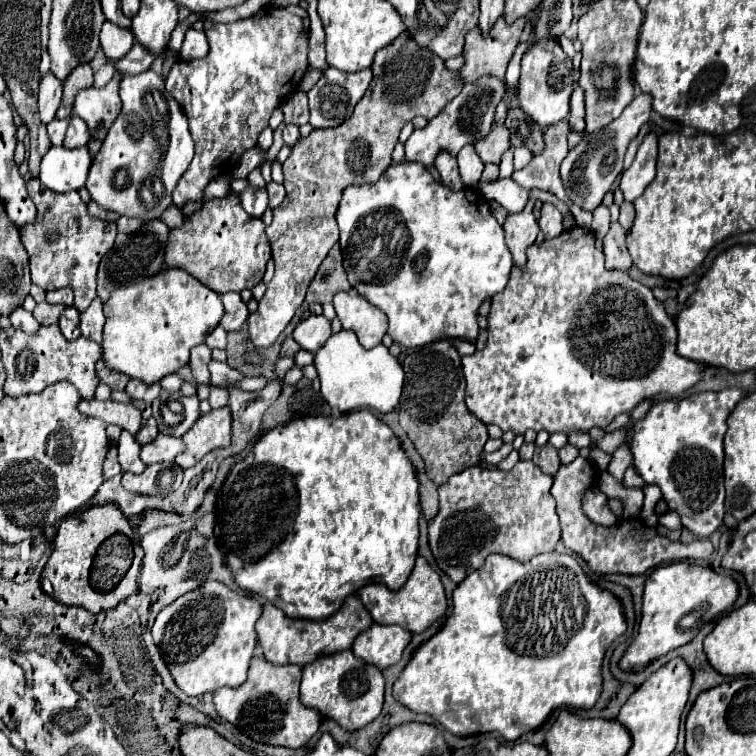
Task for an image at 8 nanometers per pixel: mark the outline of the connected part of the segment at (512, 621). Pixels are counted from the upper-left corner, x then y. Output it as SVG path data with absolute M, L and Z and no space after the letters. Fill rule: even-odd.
M550 552L550 554L534 556L530 562L516 562L516 560L508 558L508 556L490 554L490 556L486 556L482 568L470 572L466 576L466 580L462 580L456 586L452 600L454 600L454 608L452 608L452 614L448 616L444 628L438 634L434 634L430 640L426 640L414 652L414 656L410 658L406 668L402 670L400 678L394 682L394 692L392 694L404 708L410 708L412 712L432 716L446 730L450 730L452 734L458 734L458 736L498 732L504 740L514 742L522 734L526 734L528 730L536 730L548 718L548 714L552 710L560 708L560 706L592 708L596 704L596 700L600 696L600 690L602 690L600 666L602 666L602 660L604 660L604 652L606 652L606 648L608 648L608 644L612 640L616 640L618 636L622 636L626 632L626 620L624 620L624 612L622 612L622 606L620 606L618 598L612 592L608 592L608 590L596 586L594 582L590 582L574 556Z

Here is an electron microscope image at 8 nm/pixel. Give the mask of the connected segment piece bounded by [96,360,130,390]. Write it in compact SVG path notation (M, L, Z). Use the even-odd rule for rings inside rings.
M98 360L98 364L96 364L96 372L98 372L100 380L102 380L104 384L108 384L112 390L124 390L124 388L126 388L126 382L130 380L128 376L122 376L122 374L118 374L118 372L110 372L110 370L104 366L102 360Z

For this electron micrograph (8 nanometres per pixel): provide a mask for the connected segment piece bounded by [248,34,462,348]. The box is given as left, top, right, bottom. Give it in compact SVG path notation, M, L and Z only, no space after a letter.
M400 34L390 46L382 48L376 52L376 58L372 62L372 72L374 78L370 82L370 88L366 90L366 96L356 104L354 114L340 126L330 128L330 130L312 130L306 138L300 138L292 146L292 154L288 160L282 164L284 170L284 188L286 188L286 198L284 202L274 208L274 220L266 228L270 246L272 246L272 256L276 264L274 278L270 280L264 298L258 302L258 310L250 314L250 338L256 348L268 348L276 342L280 332L288 326L292 320L296 308L304 302L306 290L326 258L328 250L338 242L338 224L336 224L336 208L342 196L342 190L350 184L364 184L364 182L376 182L382 172L392 164L392 150L398 142L398 134L406 122L410 122L414 116L424 116L424 118L434 118L458 92L462 86L454 76L458 72L448 70L444 66L444 60L440 56L434 56L428 48L418 46L414 40L410 40L408 34Z

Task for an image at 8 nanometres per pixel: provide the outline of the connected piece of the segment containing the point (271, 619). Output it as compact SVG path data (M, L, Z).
M356 594L348 596L334 616L328 616L326 620L298 620L298 618L288 618L284 616L282 610L272 606L270 602L264 604L262 616L256 622L256 632L258 632L258 642L264 650L264 658L272 664L284 666L284 664L298 664L306 666L314 662L320 656L328 656L340 650L348 650L358 636L358 632L364 632L372 624L370 612L366 612L366 606L362 600L358 600Z

